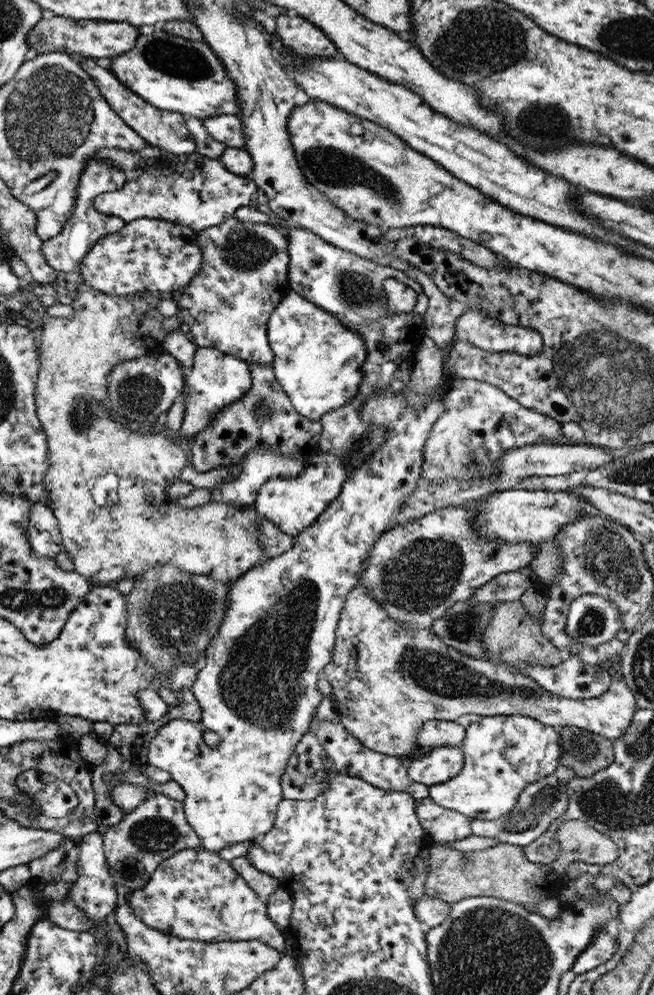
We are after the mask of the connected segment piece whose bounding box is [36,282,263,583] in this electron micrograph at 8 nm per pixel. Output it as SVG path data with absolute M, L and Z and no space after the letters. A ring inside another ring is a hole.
M83 282L77 284L75 290L77 296L72 296L71 306L73 314L70 319L53 319L44 318L41 336L38 345L41 346L41 374L37 375L37 410L36 417L41 418L40 426L45 426L45 434L49 434L49 474L45 474L45 486L49 486L49 498L45 504L52 510L55 515L56 523L59 524L60 539L63 543L63 551L73 561L74 570L77 574L84 575L91 583L108 583L117 582L125 578L140 575L153 565L173 565L177 569L188 572L192 575L205 575L219 582L233 581L240 577L243 573L251 569L263 558L263 546L260 546L261 526L260 514L251 507L241 508L229 506L221 502L207 502L206 505L198 505L193 508L183 508L176 500L171 500L165 494L165 485L173 482L179 476L181 468L185 466L185 454L179 450L177 442L173 438L167 436L168 431L165 428L154 427L154 430L143 430L143 432L129 430L117 424L115 420L111 420L109 414L105 411L104 404L107 403L107 391L105 390L105 382L107 382L107 374L111 372L111 368L118 362L139 358L149 352L165 351L162 348L166 334L170 330L178 330L180 327L176 315L165 317L157 312L156 307L149 306L149 302L139 295L108 295L103 294L100 290L87 286ZM105 474L109 474L109 478L113 476L117 480L117 502L115 504L105 504L99 506L93 500L93 486L97 484L97 480L105 478Z

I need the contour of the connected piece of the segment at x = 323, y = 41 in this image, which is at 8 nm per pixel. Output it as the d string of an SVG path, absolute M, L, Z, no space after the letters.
M292 13L279 15L276 22L276 38L284 44L285 50L294 56L340 57L336 44L314 23Z

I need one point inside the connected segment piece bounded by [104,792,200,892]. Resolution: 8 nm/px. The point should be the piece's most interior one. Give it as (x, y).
(156, 828)

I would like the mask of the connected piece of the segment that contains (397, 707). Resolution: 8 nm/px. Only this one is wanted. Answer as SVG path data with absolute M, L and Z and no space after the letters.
M356 586L347 596L347 600L344 602L344 608L341 609L340 612L340 618L339 618L339 624L336 626L336 634L335 634L335 652L331 660L329 661L328 665L324 666L324 669L322 670L322 678L327 680L327 682L331 686L331 692L330 694L334 699L336 699L336 706L338 708L339 717L337 718L339 722L343 723L345 726L345 729L348 730L349 734L356 736L357 740L359 740L365 747L368 747L369 750L375 750L379 754L387 754L389 756L398 757L400 759L403 759L406 754L410 753L410 750L416 746L416 740L415 737L417 737L417 731L419 731L420 726L424 724L427 720L443 720L443 721L463 721L467 718L470 718L474 716L475 714L479 715L480 717L488 717L488 716L495 716L495 715L512 715L512 714L518 714L518 715L525 715L529 718L537 719L537 722L540 722L541 724L552 726L556 728L560 727L567 727L567 726L575 726L577 728L580 728L580 730L583 731L589 731L592 734L601 736L603 739L607 739L609 741L616 740L617 738L621 737L625 731L627 731L627 727L629 726L629 723L631 722L633 713L638 709L635 706L635 701L633 698L633 695L631 694L631 691L627 688L627 685L623 682L623 680L618 675L618 672L612 672L609 669L609 673L611 673L612 681L610 682L609 688L599 696L593 697L593 698L582 698L582 699L574 699L574 698L563 698L557 695L552 695L551 693L547 692L541 685L537 684L534 680L531 680L529 677L526 677L525 675L522 675L521 673L512 673L511 671L507 670L507 666L503 664L495 664L493 662L489 662L489 660L485 659L474 659L470 656L467 656L466 654L463 654L462 652L459 652L458 650L455 650L454 648L451 648L450 646L447 646L444 642L440 641L440 638L435 636L430 629L408 629L405 625L399 625L398 622L395 622L394 620L391 620L391 618L388 617L388 614L383 610L381 605L377 605L377 602L369 596L368 591L365 590L363 586Z

